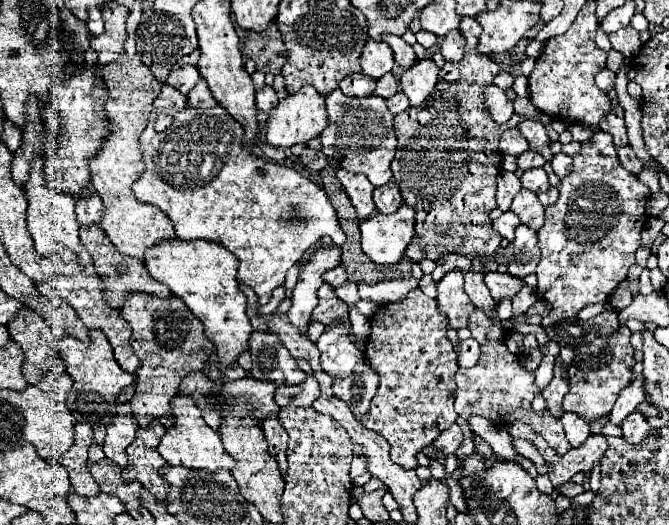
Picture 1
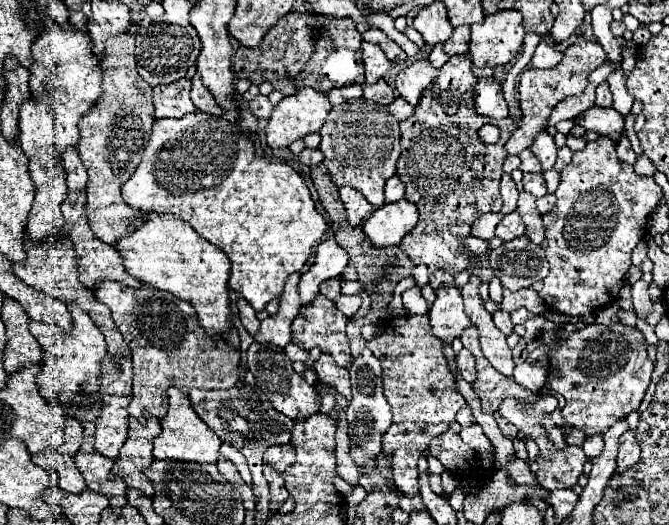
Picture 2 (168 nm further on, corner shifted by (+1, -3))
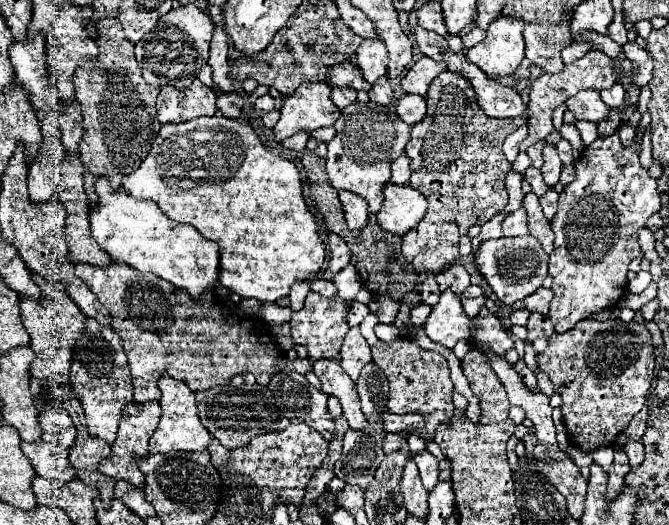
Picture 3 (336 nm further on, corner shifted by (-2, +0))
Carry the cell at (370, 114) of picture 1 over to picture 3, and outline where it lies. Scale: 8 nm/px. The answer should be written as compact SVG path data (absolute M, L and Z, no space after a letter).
M353 102L347 106L339 120L335 122L337 136L327 142L327 158L325 168L329 176L329 184L335 190L349 190L353 194L359 194L367 200L369 214L379 212L383 202L383 186L391 178L391 162L403 154L405 144L409 142L411 128L401 122L401 118L395 114L389 106L369 106L361 102Z

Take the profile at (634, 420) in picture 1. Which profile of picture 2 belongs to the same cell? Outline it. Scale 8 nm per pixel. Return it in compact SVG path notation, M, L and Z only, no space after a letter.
M628 429L620 437L620 451L618 451L618 467L616 467L616 471L624 471L624 469L636 465L638 459L640 459L640 443L636 441L636 431Z

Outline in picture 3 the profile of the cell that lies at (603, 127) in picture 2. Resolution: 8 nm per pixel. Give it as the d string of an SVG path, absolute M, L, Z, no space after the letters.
M593 88L581 90L573 98L569 98L565 102L565 106L569 112L573 112L573 116L577 120L587 120L587 122L595 122L595 124L601 122L609 112L609 108L605 106L605 102L599 96L599 90L593 90Z

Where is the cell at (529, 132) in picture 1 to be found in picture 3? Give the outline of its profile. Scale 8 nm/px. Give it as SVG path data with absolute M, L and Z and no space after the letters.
M551 144L545 146L543 156L545 156L545 164L543 164L543 168L541 168L543 180L545 180L545 184L547 184L549 188L553 188L553 186L559 182L559 172L561 172L563 162L561 162L559 156L557 156L557 148L551 146Z

